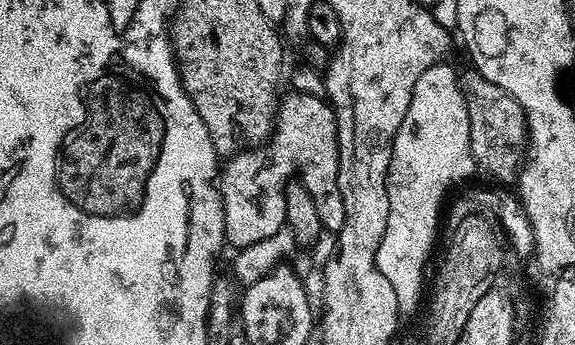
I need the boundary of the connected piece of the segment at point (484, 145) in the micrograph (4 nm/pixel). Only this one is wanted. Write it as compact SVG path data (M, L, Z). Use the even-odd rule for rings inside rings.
M468 68L467 70L466 72L464 70L459 75L459 82L461 84L461 94L464 96L465 107L468 110L469 147L472 148L474 163L481 173L484 171L490 177L500 181L497 183L513 183L517 179L519 166L523 161L528 138L526 114L520 108L519 102L510 93L505 92L504 88L500 88L498 84L494 84L473 68Z

